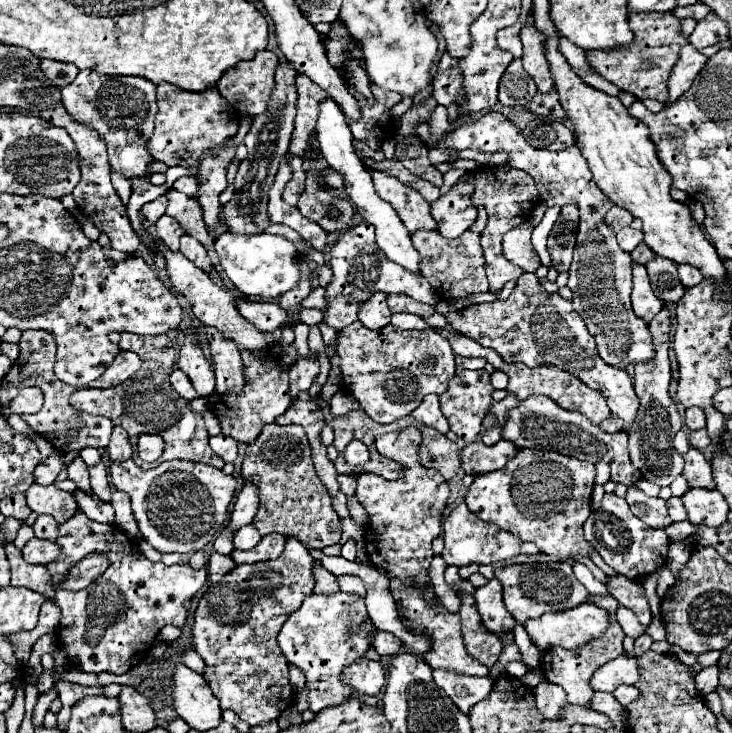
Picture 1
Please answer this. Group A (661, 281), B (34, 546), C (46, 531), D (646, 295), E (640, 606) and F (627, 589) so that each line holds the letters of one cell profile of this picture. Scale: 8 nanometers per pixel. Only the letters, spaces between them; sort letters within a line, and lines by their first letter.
A
B
C
D
E F

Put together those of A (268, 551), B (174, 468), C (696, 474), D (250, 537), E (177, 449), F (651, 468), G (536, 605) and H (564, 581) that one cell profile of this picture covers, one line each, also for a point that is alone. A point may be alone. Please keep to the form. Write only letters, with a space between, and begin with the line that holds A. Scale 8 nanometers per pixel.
A
B
C
D
E
F
G H

